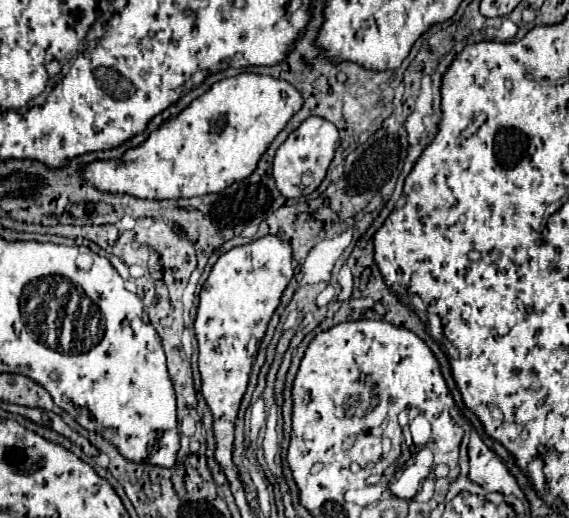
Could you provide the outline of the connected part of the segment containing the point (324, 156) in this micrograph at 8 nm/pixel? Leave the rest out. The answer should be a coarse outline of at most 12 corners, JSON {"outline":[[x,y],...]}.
{"outline":[[304,120],[274,156],[286,198],[314,192],[334,158],[338,128]]}

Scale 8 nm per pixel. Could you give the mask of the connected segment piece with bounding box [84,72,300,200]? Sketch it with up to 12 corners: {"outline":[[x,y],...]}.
{"outline":[[216,82],[88,184],[192,198],[248,178],[300,92]]}

